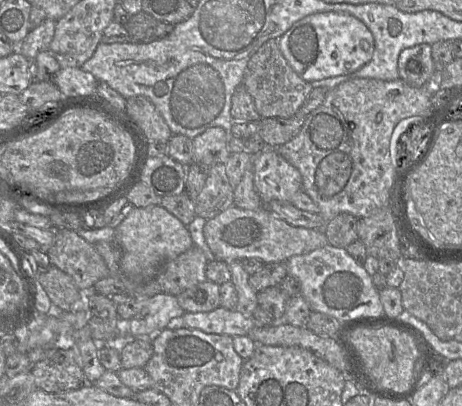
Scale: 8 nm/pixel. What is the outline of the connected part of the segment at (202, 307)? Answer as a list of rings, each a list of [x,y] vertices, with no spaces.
[[[212,281],[199,283],[177,295],[179,305],[185,312],[208,312],[221,307],[220,285]]]

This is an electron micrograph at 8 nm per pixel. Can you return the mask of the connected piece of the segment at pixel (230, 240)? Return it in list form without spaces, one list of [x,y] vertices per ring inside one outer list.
[[[265,204],[263,208],[258,210],[241,209],[233,205],[216,217],[208,219],[203,231],[206,242],[216,259],[226,263],[242,261],[245,258],[258,258],[264,263],[286,262],[292,256],[307,254],[329,244],[323,229],[311,229],[291,225],[274,215]]]

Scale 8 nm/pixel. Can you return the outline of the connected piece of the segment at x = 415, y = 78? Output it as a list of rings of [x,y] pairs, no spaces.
[[[419,44],[404,49],[398,58],[399,78],[414,88],[421,88],[435,78],[431,45]]]

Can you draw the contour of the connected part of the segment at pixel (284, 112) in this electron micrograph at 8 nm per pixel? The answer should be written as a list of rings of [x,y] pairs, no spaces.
[[[278,39],[266,41],[250,58],[243,76],[243,86],[252,96],[256,110],[262,118],[289,118],[295,115],[313,89],[284,58]]]

